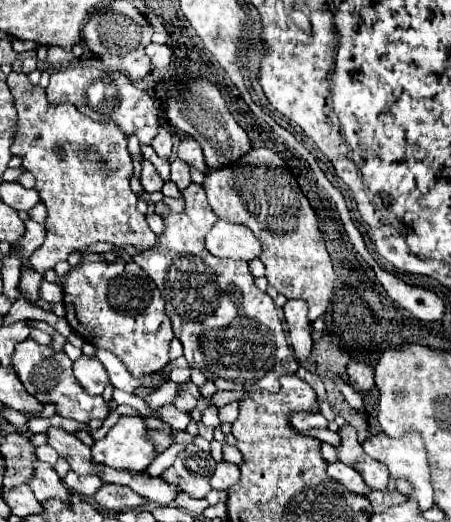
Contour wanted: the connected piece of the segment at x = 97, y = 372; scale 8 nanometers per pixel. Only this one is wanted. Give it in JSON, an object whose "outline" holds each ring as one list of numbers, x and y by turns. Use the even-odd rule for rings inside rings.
{"outline":[[81,356,79,360,73,362,73,374,87,394,101,394,109,382,103,364,97,358,89,358,89,356]]}

